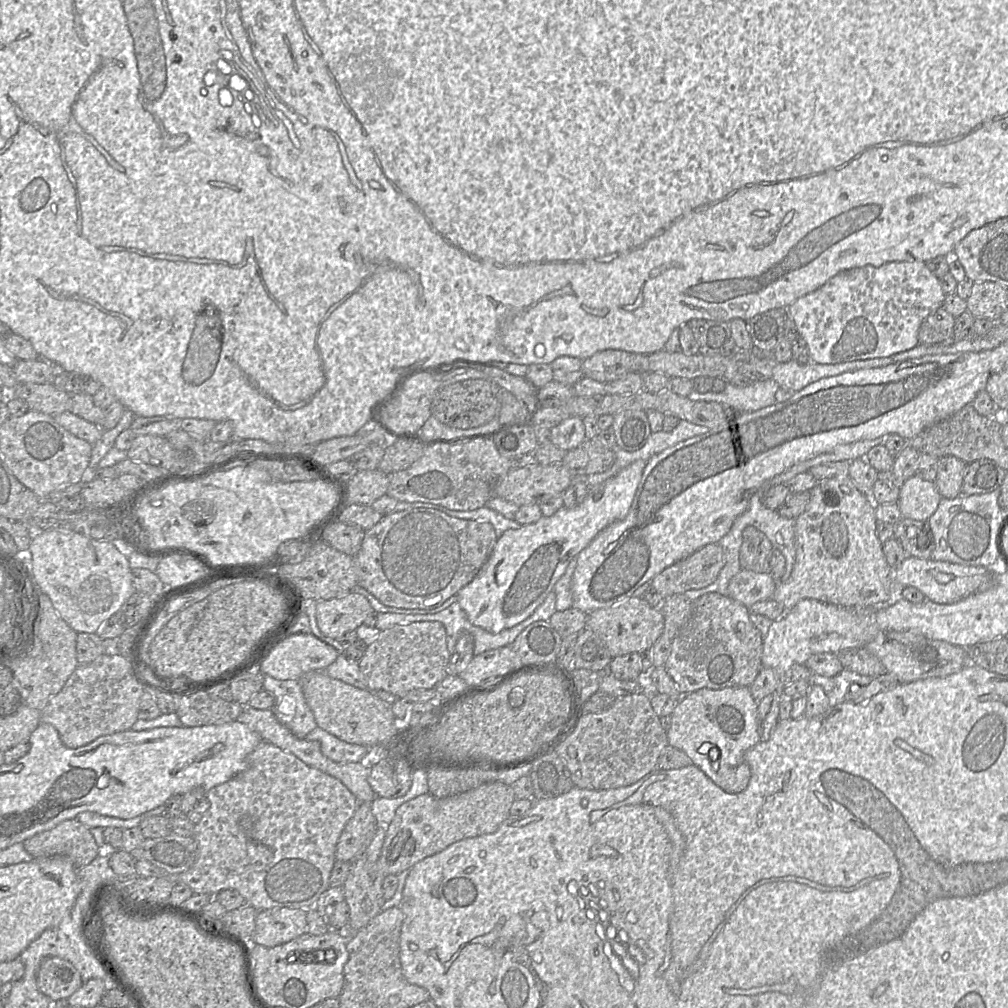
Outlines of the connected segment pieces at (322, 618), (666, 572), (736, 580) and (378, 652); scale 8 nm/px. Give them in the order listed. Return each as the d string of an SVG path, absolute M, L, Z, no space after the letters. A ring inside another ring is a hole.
M359 593L316 603L316 622L323 635L338 639L346 633L356 631L373 612L369 601Z
M709 544L687 558L664 569L650 582L662 599L711 585L725 564L722 547Z
M742 569L730 581L728 596L750 608L753 604L772 598L777 583L770 573Z
M439 622L395 625L379 633L367 646L359 669L370 691L384 690L398 697L413 689L431 689L447 676L450 653L446 631Z

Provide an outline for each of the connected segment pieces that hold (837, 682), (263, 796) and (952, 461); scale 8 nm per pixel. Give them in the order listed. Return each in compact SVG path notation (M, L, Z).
M844 668L834 677L812 674L808 682L811 686L822 687L828 698L829 707L834 707L849 700L857 688L868 685L872 679L871 676L861 675Z
M262 741L247 757L247 768L237 773L225 783L217 785L206 792L210 807L204 813L201 820L195 824L193 838L196 842L196 860L185 872L169 874L147 860L137 860L135 868L140 877L164 877L175 884L185 884L191 888L194 894L216 894L221 890L237 890L246 900L246 904L257 910L271 908L300 908L312 909L319 896L330 887L329 877L336 861L335 851L339 837L348 822L353 816L358 800L350 790L337 778L330 776L316 768L308 766L295 755L283 751L274 744Z
M943 456L938 459L935 485L942 498L953 499L961 495L966 468L967 463L955 456Z

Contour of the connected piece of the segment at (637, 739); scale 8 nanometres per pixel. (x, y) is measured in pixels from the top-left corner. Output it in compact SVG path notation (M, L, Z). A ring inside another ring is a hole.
M639 690L616 699L615 703L603 712L580 716L556 752L570 771L575 787L605 790L630 786L652 770L658 769L658 759L667 745L667 735L660 724L659 717L653 711L650 693Z

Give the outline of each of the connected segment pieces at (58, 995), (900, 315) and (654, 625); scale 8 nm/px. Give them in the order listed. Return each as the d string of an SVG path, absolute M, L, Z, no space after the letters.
M46 957L37 971L36 984L53 1003L65 1003L83 982L79 971L69 961Z
M892 261L880 266L866 265L863 267L851 268L841 271L837 275L829 279L822 287L816 291L809 293L789 306L790 314L795 322L797 330L801 337L805 340L810 355L810 362L819 364L839 364L857 360L866 360L873 358L888 357L893 354L904 352L912 349L919 344L918 332L922 322L938 308L943 305L945 293L937 278L922 261Z
M633 595L620 604L590 612L586 627L603 640L614 658L652 648L663 633L664 619L660 608L651 607L642 597Z

